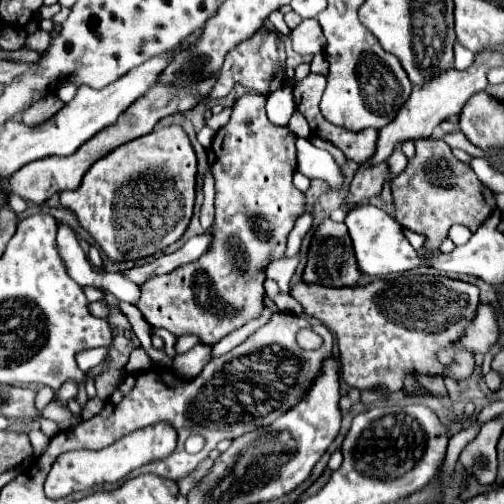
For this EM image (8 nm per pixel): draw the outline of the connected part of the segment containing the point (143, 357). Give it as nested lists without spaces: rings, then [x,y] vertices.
[[[138,347],[138,349],[134,349],[130,353],[130,361],[128,361],[128,365],[124,369],[126,369],[126,373],[134,375],[134,373],[142,373],[142,371],[146,371],[150,367],[152,367],[150,355],[144,351],[144,347]]]

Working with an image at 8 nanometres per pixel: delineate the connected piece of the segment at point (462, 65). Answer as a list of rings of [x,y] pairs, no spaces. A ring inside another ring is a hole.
[[[460,43],[454,47],[454,67],[456,69],[468,69],[468,65],[474,61],[474,53],[464,49]]]

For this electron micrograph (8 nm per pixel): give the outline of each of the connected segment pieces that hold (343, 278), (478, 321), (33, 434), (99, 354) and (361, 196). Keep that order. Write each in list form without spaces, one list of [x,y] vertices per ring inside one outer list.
[[[326,219],[314,233],[314,241],[308,251],[308,265],[304,269],[304,281],[326,287],[346,287],[346,285],[356,285],[360,277],[362,271],[358,269],[352,239],[348,235],[346,225]]]
[[[480,305],[472,325],[466,329],[466,335],[462,337],[462,347],[472,353],[486,353],[496,339],[498,339],[496,313],[490,305]]]
[[[40,429],[38,431],[30,431],[28,435],[30,435],[30,443],[34,447],[34,457],[40,457],[46,451],[50,443],[50,438],[44,435]]]
[[[100,347],[100,349],[84,349],[84,351],[78,353],[76,363],[78,363],[78,367],[84,373],[88,373],[92,367],[96,367],[98,363],[102,363],[104,357],[106,357],[106,347]]]
[[[378,163],[372,167],[364,167],[360,165],[352,183],[350,183],[350,195],[346,197],[346,203],[350,207],[368,201],[370,197],[378,195],[382,191],[382,185],[386,183],[386,177],[390,175],[390,167],[388,163]]]

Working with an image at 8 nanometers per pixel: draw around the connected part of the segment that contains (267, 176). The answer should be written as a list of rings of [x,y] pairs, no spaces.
[[[246,93],[234,103],[228,125],[214,135],[210,147],[216,155],[212,165],[212,175],[216,179],[216,217],[210,231],[212,243],[198,261],[176,267],[166,275],[158,275],[140,287],[142,297],[136,307],[152,327],[164,327],[176,337],[196,335],[202,345],[214,345],[228,333],[264,313],[266,267],[270,261],[284,257],[288,233],[292,231],[296,219],[306,211],[306,197],[292,183],[292,175],[296,171],[296,133],[292,133],[290,127],[270,123],[264,105],[264,95]]]

